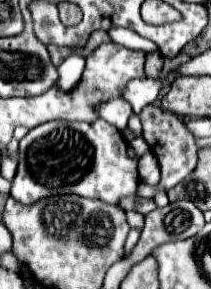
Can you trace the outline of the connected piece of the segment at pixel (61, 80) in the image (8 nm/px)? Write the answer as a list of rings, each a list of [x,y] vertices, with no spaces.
[[[77,53],[69,55],[69,57],[57,67],[59,77],[57,77],[57,81],[55,81],[53,87],[57,87],[57,89],[63,91],[63,93],[69,93],[71,89],[75,89],[75,87],[79,85],[81,75],[83,75],[83,69],[85,69],[85,59],[79,57]]]

